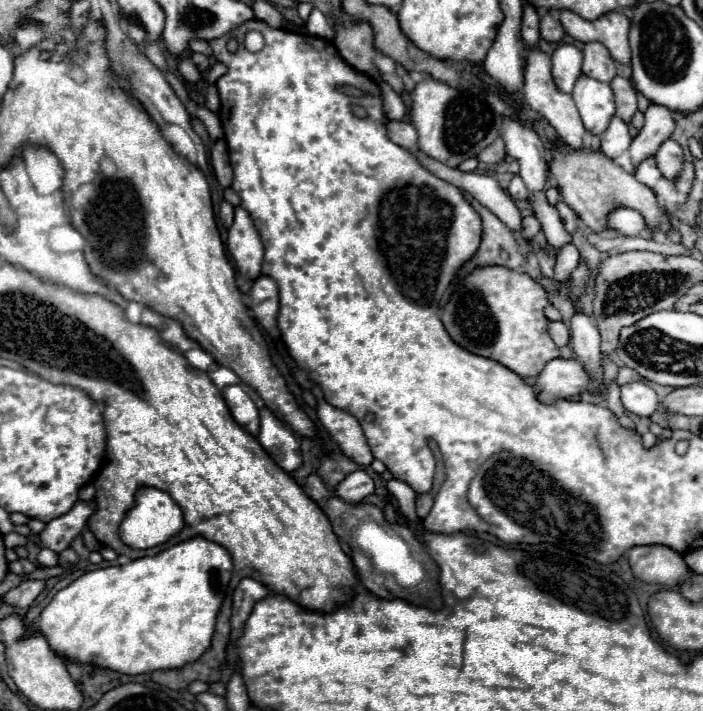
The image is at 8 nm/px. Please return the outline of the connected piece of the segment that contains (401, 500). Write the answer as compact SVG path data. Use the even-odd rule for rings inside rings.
M388 480L386 484L388 492L398 500L398 508L400 512L410 520L410 522L418 522L418 514L414 510L414 498L416 498L416 492L406 484L406 482L400 482L400 480Z

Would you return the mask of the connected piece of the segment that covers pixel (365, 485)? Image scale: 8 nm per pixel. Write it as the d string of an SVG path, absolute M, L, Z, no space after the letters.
M362 468L348 474L336 488L336 496L340 496L346 502L360 502L372 492L374 492L374 480Z

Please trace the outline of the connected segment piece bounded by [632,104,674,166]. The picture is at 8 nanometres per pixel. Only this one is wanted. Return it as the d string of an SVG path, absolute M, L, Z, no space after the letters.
M650 104L644 112L644 126L632 140L632 162L638 166L644 158L654 156L660 144L674 132L674 112L660 104Z

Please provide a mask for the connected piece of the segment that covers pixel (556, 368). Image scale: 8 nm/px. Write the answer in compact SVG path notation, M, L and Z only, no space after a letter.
M556 358L550 360L544 370L538 374L536 380L536 394L538 400L544 404L552 404L560 398L578 398L584 390L592 390L596 388L596 380L590 380L584 372L584 366L572 358L572 360L564 360L564 358Z

